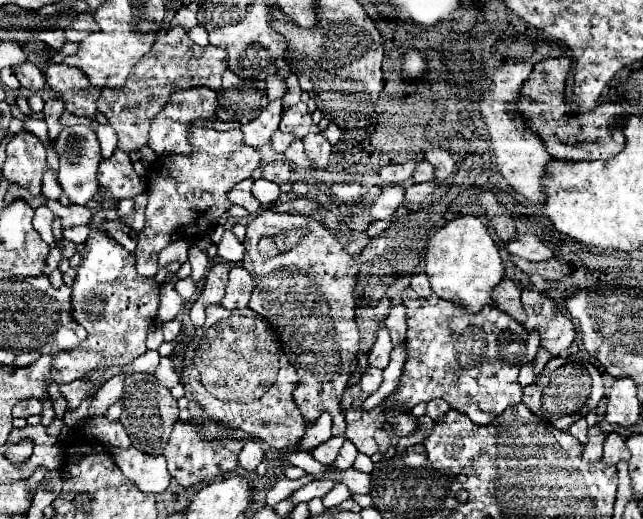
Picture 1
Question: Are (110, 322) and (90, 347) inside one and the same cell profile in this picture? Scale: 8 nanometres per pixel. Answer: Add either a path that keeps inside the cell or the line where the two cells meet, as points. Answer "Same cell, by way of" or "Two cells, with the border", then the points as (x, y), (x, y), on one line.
Same cell, by way of (99, 348)

